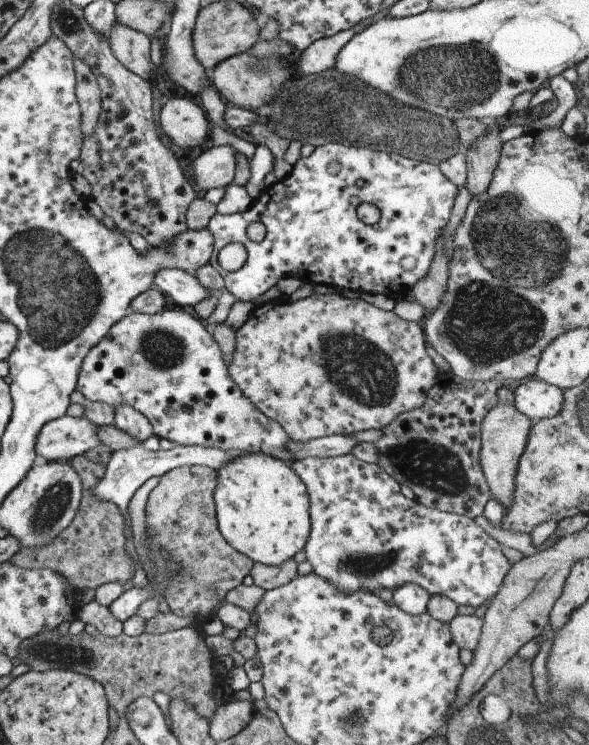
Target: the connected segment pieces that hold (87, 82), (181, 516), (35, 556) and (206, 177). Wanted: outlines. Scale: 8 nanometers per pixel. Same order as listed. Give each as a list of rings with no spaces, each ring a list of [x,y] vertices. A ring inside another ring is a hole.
[[[74,54],[73,66],[76,80],[75,96],[82,112],[81,130],[85,139],[94,133],[95,124],[101,112],[101,91],[95,75],[89,70],[84,60],[74,57]]]
[[[182,466],[160,477],[160,483],[148,496],[146,504],[148,532],[153,536],[153,541],[170,553],[183,567],[182,573],[173,575],[163,596],[163,599],[170,605],[170,611],[178,617],[198,614],[204,617],[214,616],[216,610],[224,605],[220,603],[226,594],[242,584],[243,578],[250,573],[254,564],[245,555],[234,551],[219,534],[213,504],[213,495],[218,483],[217,477],[217,472],[206,466]]]
[[[77,455],[68,460],[74,471],[79,475],[83,485],[83,498],[76,512],[75,518],[70,525],[56,536],[48,545],[42,547],[22,547],[20,551],[9,556],[11,562],[21,568],[48,568],[57,571],[65,576],[74,590],[98,589],[102,584],[126,581],[134,574],[136,567],[133,568],[134,561],[124,551],[124,518],[120,510],[113,503],[98,501],[92,494],[91,489],[99,482],[101,476],[105,474],[106,465],[98,465],[84,458],[83,455]]]
[[[207,145],[192,162],[196,179],[194,187],[209,191],[230,185],[235,178],[235,152],[232,146]]]

